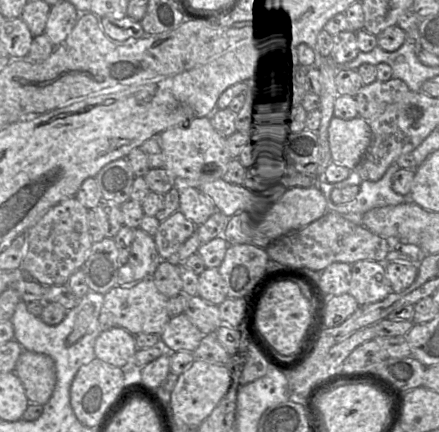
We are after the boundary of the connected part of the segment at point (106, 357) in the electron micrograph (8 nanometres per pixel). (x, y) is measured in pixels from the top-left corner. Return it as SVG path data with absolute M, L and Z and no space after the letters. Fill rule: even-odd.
M119 326L103 330L97 337L94 347L97 359L116 367L131 364L137 350L135 335Z

